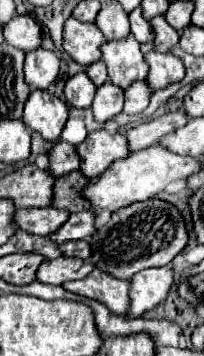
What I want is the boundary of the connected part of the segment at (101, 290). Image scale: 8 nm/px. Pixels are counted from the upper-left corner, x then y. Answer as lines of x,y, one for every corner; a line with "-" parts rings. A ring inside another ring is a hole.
94,268
86,278
66,282
62,288
84,298
98,300
112,314
124,314
128,310
128,282
130,280
116,280
106,272

